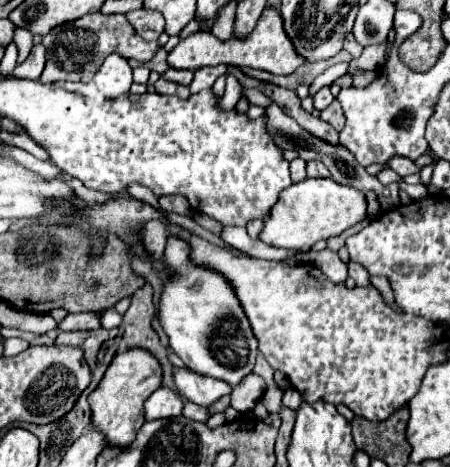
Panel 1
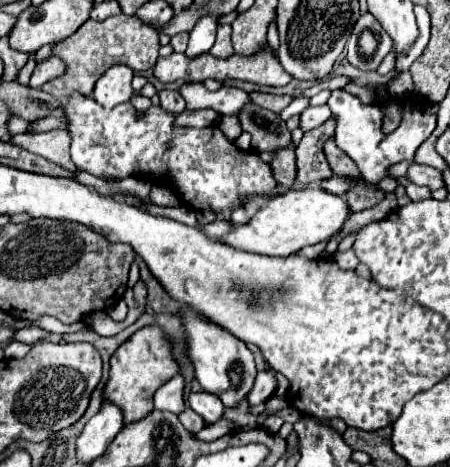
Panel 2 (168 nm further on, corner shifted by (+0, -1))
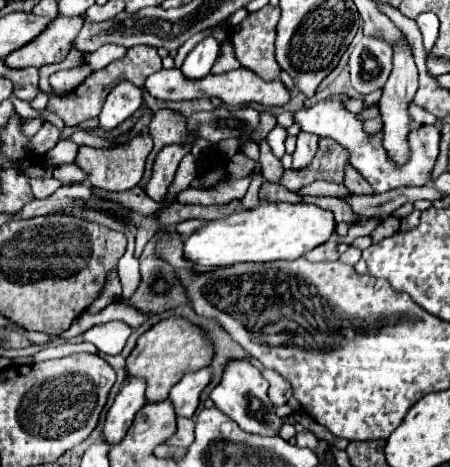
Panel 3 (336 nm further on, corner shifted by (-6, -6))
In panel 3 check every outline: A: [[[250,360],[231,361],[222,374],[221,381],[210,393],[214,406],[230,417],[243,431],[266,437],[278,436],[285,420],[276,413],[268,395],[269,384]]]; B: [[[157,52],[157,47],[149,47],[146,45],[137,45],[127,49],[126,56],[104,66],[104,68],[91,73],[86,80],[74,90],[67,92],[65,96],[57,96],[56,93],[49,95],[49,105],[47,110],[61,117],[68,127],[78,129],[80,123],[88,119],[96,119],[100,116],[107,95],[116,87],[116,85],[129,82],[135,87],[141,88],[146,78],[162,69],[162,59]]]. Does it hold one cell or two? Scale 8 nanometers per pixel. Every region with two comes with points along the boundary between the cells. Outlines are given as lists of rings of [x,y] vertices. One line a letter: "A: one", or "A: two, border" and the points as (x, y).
A: one
B: one

